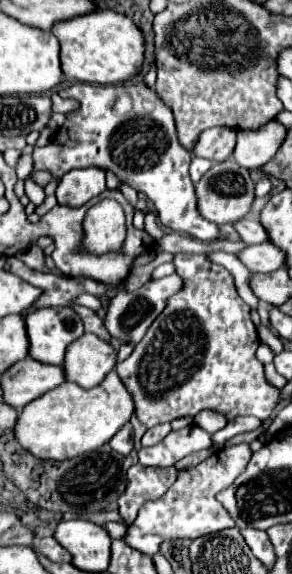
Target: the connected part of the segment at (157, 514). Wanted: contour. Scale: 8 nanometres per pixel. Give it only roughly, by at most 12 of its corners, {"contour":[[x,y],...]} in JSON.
{"contour":[[248,445],[180,471],[144,503],[124,543],[156,555],[162,541],[234,527],[216,493],[248,465]]}

